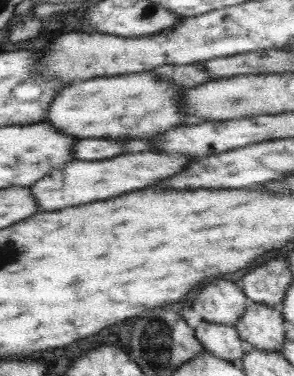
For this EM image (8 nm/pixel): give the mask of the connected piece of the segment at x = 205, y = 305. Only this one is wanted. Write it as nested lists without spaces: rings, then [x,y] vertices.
[[[217,280],[205,286],[193,302],[193,310],[201,314],[205,322],[234,326],[245,312],[249,299],[241,288],[229,280]]]

